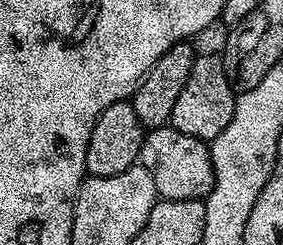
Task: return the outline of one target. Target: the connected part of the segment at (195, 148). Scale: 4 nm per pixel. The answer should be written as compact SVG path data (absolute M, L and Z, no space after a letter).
M171 126L146 131L139 163L151 174L158 197L163 200L204 200L215 182L209 144Z

